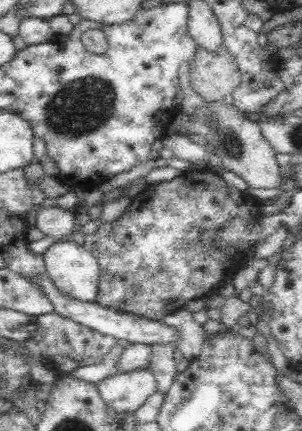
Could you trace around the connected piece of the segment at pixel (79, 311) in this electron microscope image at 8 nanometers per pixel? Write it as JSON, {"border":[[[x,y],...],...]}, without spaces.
{"border":[[[49,276],[28,280],[39,285],[39,288],[46,294],[46,297],[53,303],[55,312],[58,313],[58,315],[63,315],[76,323],[85,325],[94,331],[99,331],[102,335],[110,335],[117,340],[127,340],[132,344],[140,343],[150,345],[150,343],[166,343],[166,341],[178,340],[178,332],[176,332],[176,329],[164,324],[162,321],[139,318],[132,314],[123,314],[112,311],[107,307],[102,307],[98,302],[83,302],[68,298],[58,292],[58,289],[54,287],[54,282],[50,281]]]}

